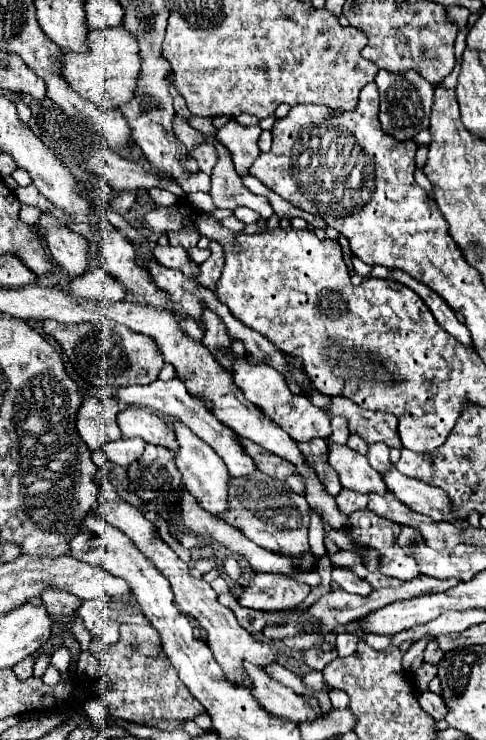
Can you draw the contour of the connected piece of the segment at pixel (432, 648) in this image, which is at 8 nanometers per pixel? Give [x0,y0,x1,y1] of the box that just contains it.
[424,638,444,664]

